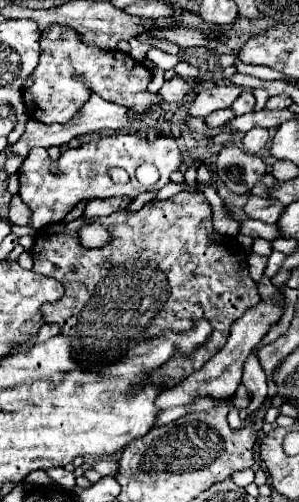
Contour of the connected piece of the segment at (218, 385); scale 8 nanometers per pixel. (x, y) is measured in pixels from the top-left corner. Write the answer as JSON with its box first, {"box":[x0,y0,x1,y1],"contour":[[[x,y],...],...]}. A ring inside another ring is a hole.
{"box":[157,301,283,409],"contour":[[[259,301],[255,307],[247,309],[231,327],[231,335],[227,339],[227,343],[221,347],[221,351],[217,355],[213,355],[199,371],[195,371],[193,375],[189,375],[187,379],[183,379],[181,383],[177,383],[175,387],[169,387],[165,391],[159,393],[157,397],[157,407],[159,409],[171,409],[177,405],[189,405],[199,397],[213,397],[213,399],[225,399],[229,401],[239,383],[241,383],[241,375],[243,375],[243,365],[245,359],[249,357],[249,353],[255,349],[255,345],[269,333],[271,325],[275,325],[283,315],[283,307],[279,307],[279,303],[271,303],[271,301]]]}

